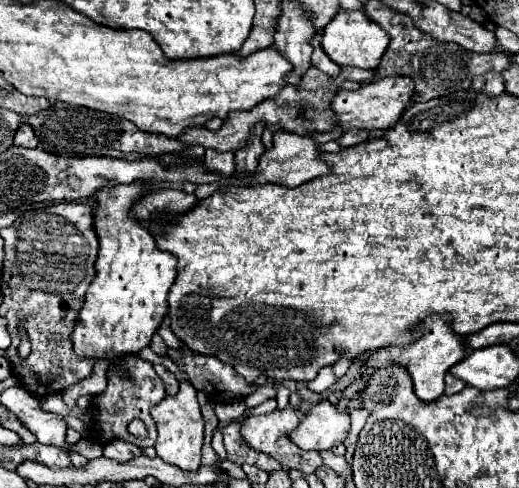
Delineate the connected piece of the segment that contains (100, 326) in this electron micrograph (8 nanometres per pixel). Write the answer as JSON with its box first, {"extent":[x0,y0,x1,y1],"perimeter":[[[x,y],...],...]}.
{"extent":[71,181,177,361],"perimeter":[[[145,181],[129,183],[129,185],[111,185],[101,187],[93,195],[93,225],[99,239],[99,257],[95,263],[97,275],[93,277],[89,291],[85,295],[83,307],[79,311],[77,325],[71,333],[73,347],[77,349],[77,355],[81,357],[109,357],[111,361],[117,361],[125,355],[135,355],[139,349],[149,345],[151,335],[157,331],[159,323],[163,321],[167,313],[167,293],[169,287],[175,281],[177,275],[177,257],[169,251],[157,249],[155,237],[147,227],[143,227],[137,219],[131,217],[133,205],[145,195]]]}

